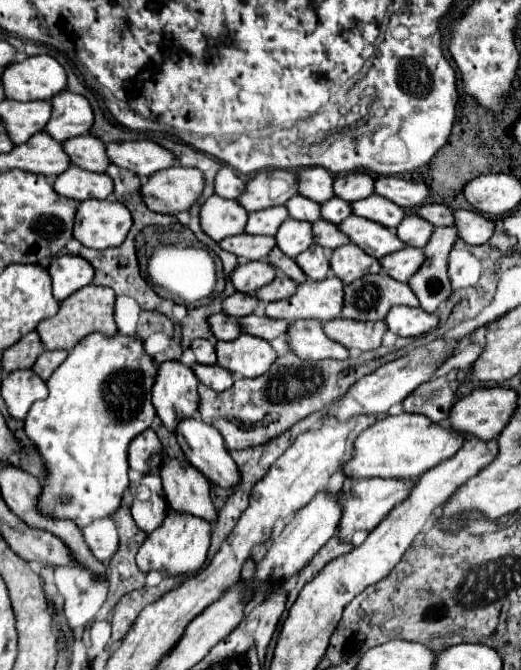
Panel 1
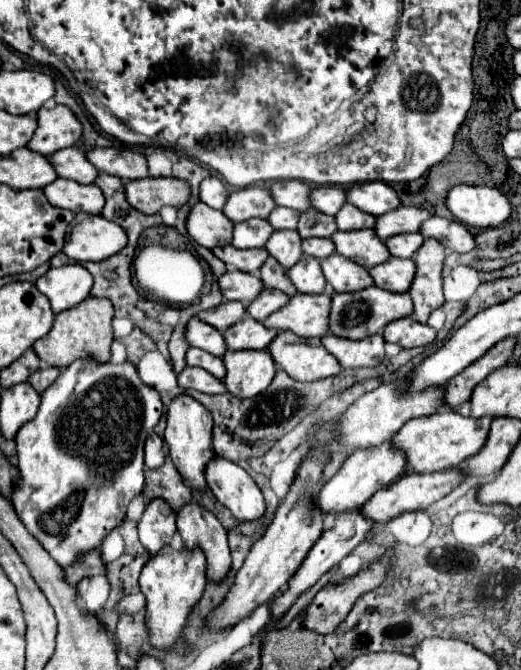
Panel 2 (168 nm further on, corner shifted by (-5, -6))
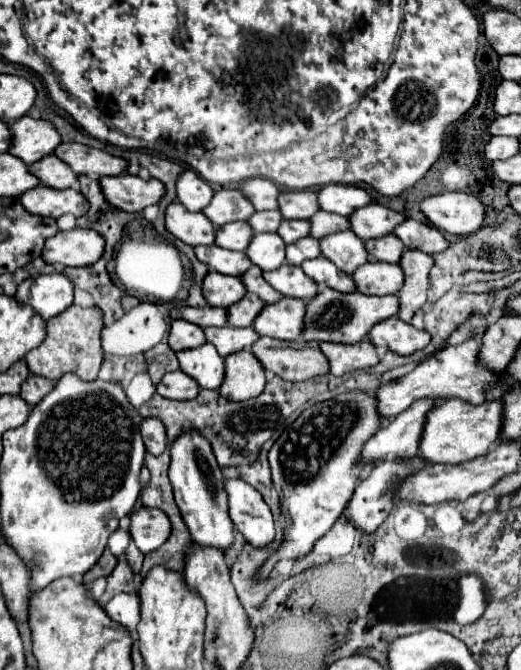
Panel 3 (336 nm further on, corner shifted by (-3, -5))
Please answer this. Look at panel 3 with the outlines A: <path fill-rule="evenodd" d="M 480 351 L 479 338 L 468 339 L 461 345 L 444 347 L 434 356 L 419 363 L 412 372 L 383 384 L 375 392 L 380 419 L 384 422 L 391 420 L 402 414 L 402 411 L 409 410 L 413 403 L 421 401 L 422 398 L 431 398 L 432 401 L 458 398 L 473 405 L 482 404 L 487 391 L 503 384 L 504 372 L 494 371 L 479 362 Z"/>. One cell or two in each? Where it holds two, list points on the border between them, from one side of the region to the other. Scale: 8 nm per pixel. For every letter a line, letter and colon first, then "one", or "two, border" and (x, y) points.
A: one

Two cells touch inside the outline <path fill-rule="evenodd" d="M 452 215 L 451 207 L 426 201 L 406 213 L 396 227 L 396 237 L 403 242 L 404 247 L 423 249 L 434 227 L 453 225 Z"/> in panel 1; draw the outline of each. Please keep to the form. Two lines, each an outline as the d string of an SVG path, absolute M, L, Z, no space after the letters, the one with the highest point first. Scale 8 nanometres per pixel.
M426 201L426 203L421 204L421 206L416 206L410 212L414 216L424 218L424 221L430 222L433 227L448 227L454 223L452 208L443 204Z
M408 211L403 221L396 227L396 237L403 242L404 247L423 249L433 230L434 227L430 222Z

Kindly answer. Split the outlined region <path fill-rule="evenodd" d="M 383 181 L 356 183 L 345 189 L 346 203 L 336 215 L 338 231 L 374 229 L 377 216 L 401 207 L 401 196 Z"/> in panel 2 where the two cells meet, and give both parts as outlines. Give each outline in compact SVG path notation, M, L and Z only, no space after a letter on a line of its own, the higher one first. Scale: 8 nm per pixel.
M383 181L356 183L345 189L346 203L377 217L401 207L401 196L392 185Z
M345 203L336 215L338 231L374 229L377 217Z

